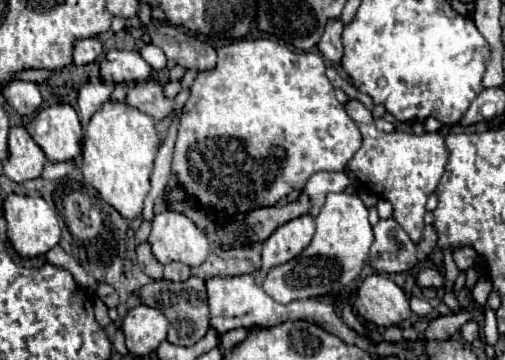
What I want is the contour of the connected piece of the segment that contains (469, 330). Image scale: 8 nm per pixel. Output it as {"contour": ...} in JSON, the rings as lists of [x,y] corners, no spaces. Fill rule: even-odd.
{"contour":[[[467,321],[465,325],[461,325],[461,337],[467,343],[473,343],[479,337],[479,325],[475,321]]]}

